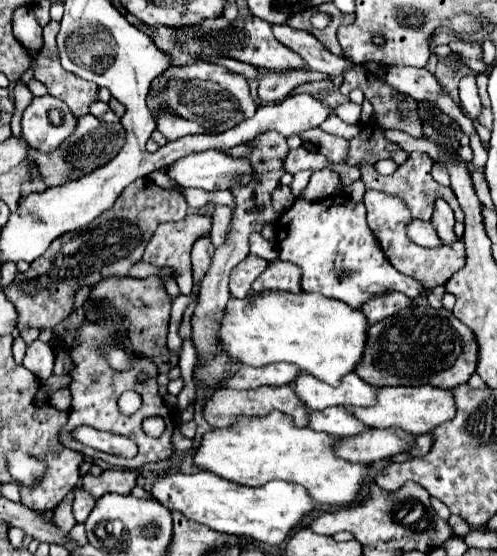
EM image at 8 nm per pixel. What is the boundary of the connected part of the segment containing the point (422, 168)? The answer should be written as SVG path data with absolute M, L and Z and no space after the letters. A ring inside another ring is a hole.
M411 152L409 158L407 158L401 166L397 166L397 170L395 170L391 176L381 176L381 174L375 170L373 164L371 164L371 166L363 166L363 164L361 164L361 166L357 166L357 168L361 170L361 180L365 182L365 188L367 188L367 190L379 190L379 192L385 192L385 194L389 194L389 196L401 196L401 200L405 200L407 208L411 210L411 214L413 214L415 218L431 220L435 198L445 198L445 200L449 202L449 206L453 208L453 212L455 212L455 220L457 220L457 222L463 222L463 212L461 212L461 208L459 208L459 204L457 204L457 198L455 198L453 190L451 190L451 188L445 188L445 186L441 186L441 184L437 184L437 182L433 180L433 176L431 176L433 160L431 160L427 154L423 154L423 152Z

